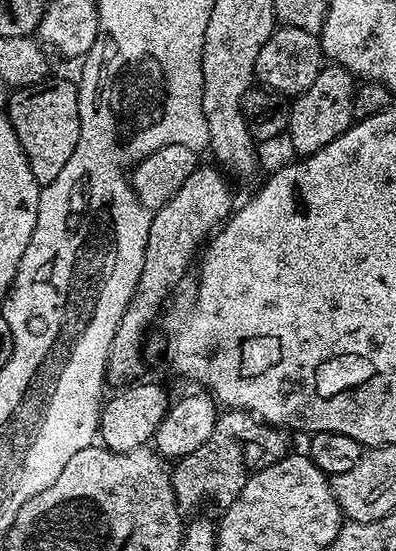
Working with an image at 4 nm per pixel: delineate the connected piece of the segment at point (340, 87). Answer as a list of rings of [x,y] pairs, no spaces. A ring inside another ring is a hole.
[[[324,65],[321,66],[318,77],[314,77],[314,85],[310,85],[310,89],[295,96],[290,107],[286,138],[288,137],[292,142],[293,149],[298,153],[297,156],[318,153],[318,149],[322,149],[327,143],[346,133],[346,129],[354,122],[352,98],[357,86],[357,80],[346,68]]]

